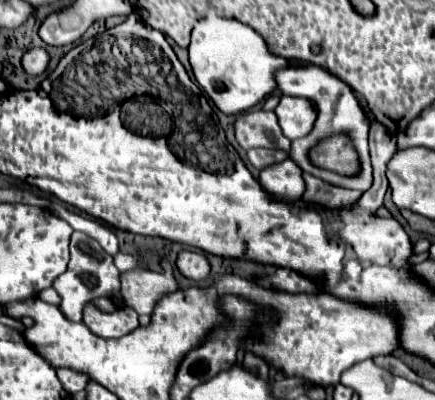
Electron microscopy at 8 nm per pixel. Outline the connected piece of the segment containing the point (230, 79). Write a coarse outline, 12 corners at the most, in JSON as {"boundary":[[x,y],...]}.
{"boundary":[[238,20],[196,26],[198,84],[224,114],[274,90],[282,58]]}

